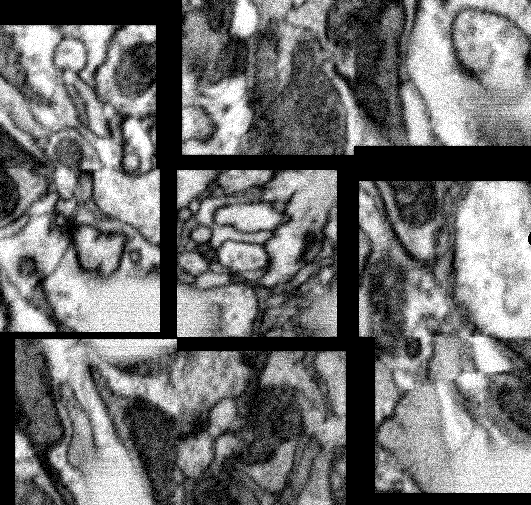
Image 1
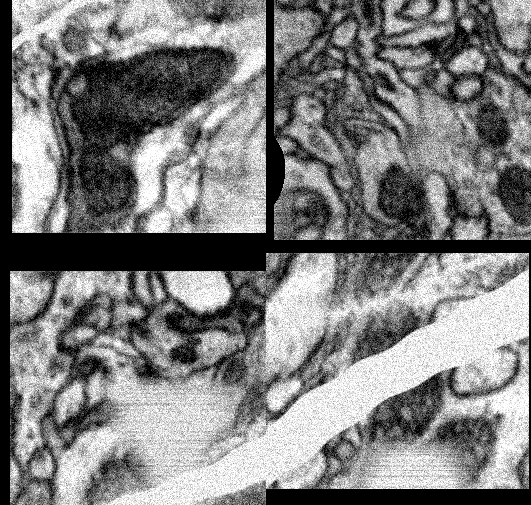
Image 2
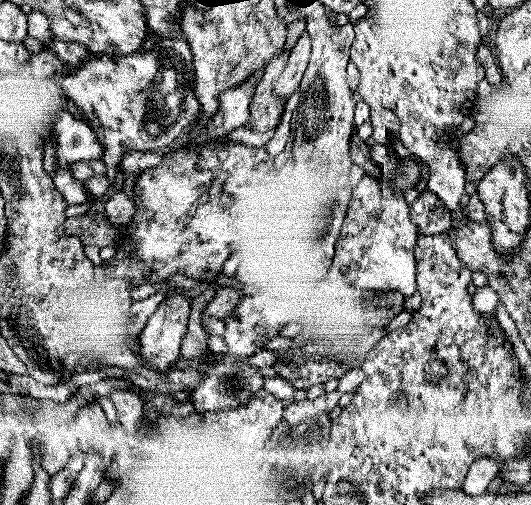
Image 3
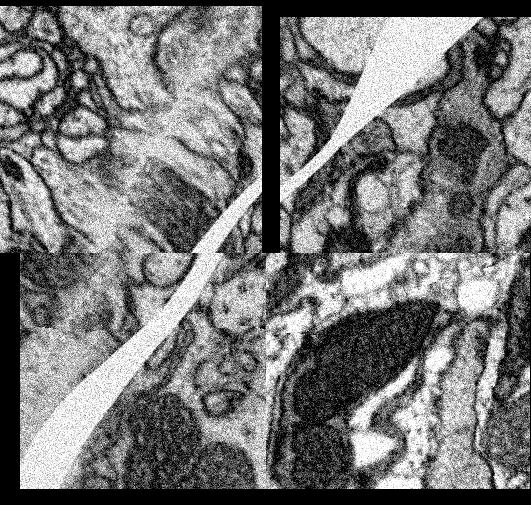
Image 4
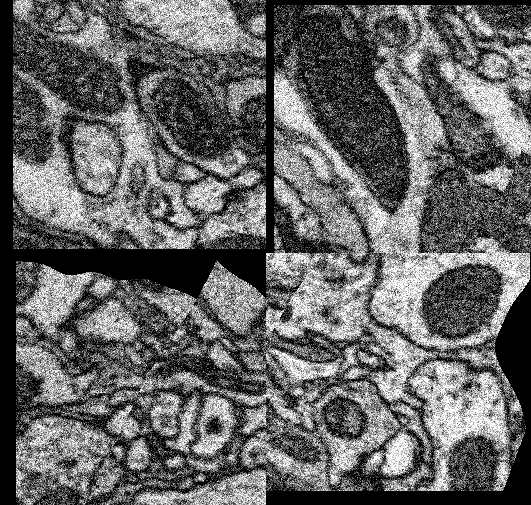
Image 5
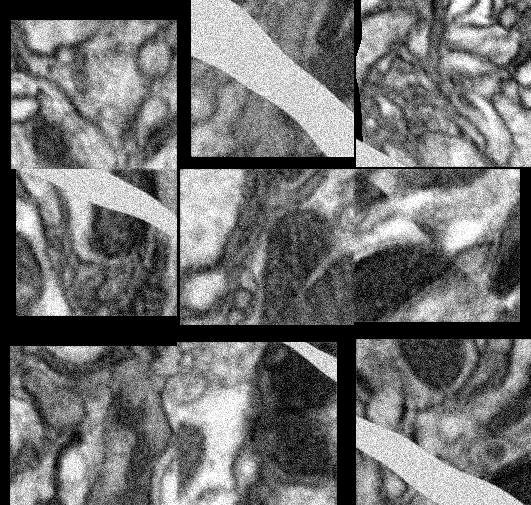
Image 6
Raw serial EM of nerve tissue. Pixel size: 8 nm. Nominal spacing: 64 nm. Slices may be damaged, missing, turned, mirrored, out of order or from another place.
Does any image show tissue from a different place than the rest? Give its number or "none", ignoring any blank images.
3

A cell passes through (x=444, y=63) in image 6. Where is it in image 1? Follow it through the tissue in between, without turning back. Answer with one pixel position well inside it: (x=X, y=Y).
(x=237, y=257)

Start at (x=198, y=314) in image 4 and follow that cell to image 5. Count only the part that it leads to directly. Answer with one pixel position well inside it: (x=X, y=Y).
(x=158, y=209)

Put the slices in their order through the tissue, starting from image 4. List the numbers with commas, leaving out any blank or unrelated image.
4, 6, 2, 5, 1

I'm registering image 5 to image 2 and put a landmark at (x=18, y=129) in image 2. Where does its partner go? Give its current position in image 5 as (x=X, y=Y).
(x=77, y=191)

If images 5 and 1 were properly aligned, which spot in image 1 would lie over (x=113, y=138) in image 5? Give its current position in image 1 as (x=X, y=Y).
(x=514, y=31)

